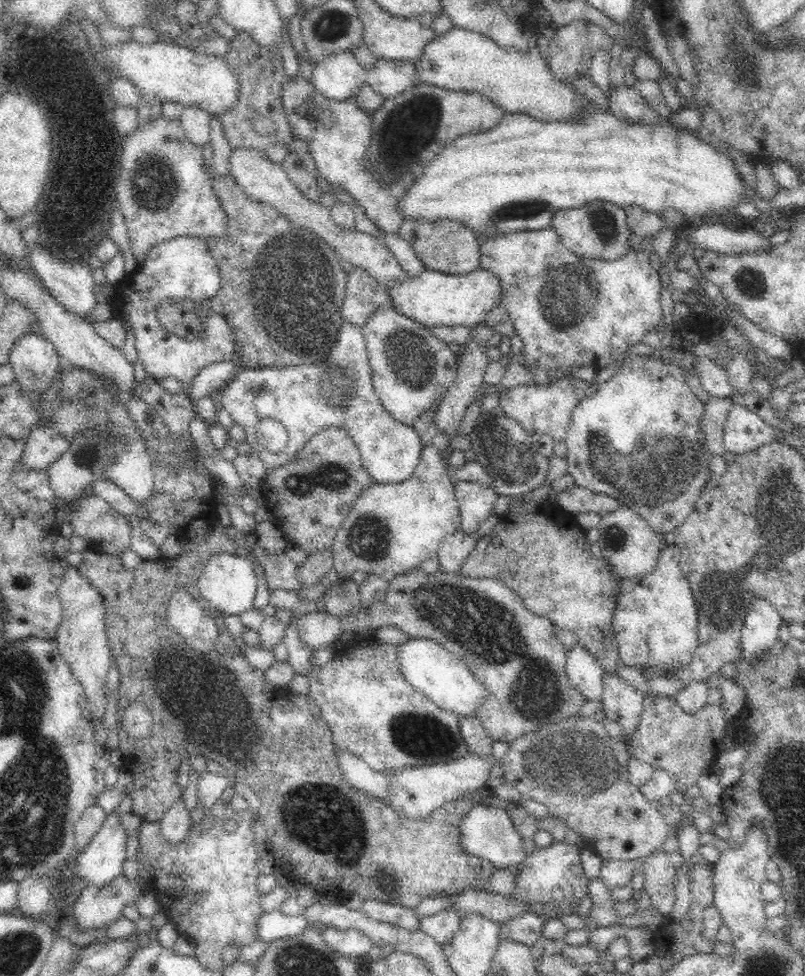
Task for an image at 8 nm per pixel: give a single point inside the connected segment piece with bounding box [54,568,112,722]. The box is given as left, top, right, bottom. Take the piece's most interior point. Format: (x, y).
(81, 639)

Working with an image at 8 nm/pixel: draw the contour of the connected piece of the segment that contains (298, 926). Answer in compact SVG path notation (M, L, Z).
M282 911L262 912L256 921L256 941L270 945L281 939L296 937L311 926L302 915L288 915Z

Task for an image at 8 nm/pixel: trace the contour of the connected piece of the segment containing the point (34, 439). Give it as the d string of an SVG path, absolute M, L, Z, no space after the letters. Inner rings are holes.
M38 424L27 438L20 467L24 471L47 471L62 455L67 454L69 447L69 442L51 432L47 424Z

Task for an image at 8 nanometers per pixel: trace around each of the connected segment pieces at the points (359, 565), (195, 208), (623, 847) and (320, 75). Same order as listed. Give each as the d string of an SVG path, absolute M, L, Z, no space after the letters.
M431 443L422 451L421 460L411 478L402 483L373 483L360 494L352 512L338 530L336 540L330 549L334 572L339 580L352 580L356 572L362 572L366 576L377 576L387 584L396 576L404 576L416 570L422 562L437 558L441 542L459 530L461 521L455 485L448 478L447 467Z
M160 116L154 117L142 130L134 132L132 137L123 138L122 143L116 196L127 228L127 243L138 265L144 262L148 249L162 241L192 236L205 242L216 242L228 236L228 213L212 189L214 176L204 162L202 146L188 140L180 120L167 121Z
M580 716L555 722L512 740L499 764L505 782L520 792L522 800L543 804L548 810L547 819L560 820L603 860L638 860L662 847L670 828L657 807L648 803L643 794L640 794L639 786L628 780L628 761L631 755L629 746L623 739L612 739L607 735L598 717Z
M335 50L313 66L310 79L325 98L350 99L366 82L365 68L350 52Z

